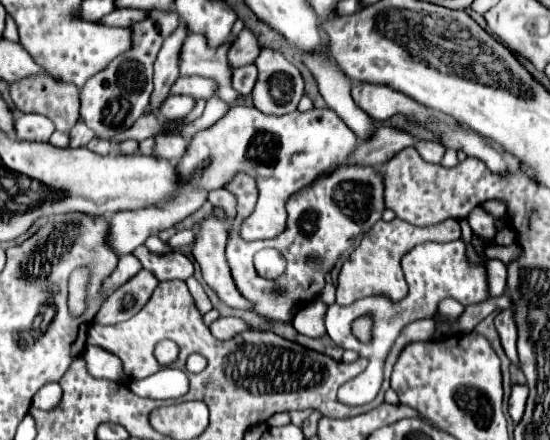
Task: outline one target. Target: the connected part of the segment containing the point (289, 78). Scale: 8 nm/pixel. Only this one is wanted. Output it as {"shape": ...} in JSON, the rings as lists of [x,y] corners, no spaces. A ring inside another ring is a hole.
{"shape":[[[268,47],[262,49],[262,55],[256,59],[254,65],[258,67],[258,81],[252,91],[254,107],[268,115],[284,115],[284,113],[294,111],[298,107],[300,97],[304,95],[304,79],[298,67],[292,65],[280,51],[274,51]]]}

